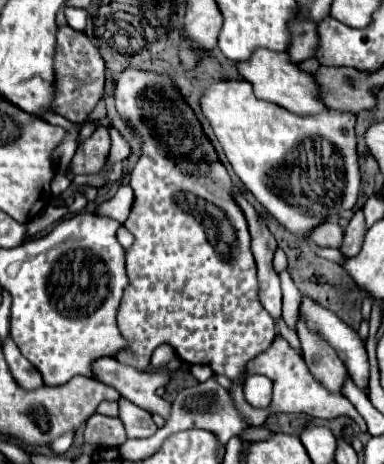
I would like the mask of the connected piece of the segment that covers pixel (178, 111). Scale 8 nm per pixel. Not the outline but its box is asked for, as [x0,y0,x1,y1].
[114,65,276,409]

